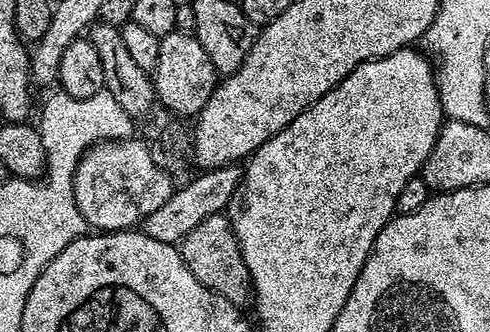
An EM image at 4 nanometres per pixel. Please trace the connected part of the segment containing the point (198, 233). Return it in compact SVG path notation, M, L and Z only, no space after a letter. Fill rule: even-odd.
M224 213L207 216L195 228L187 232L179 243L179 249L187 268L191 268L191 276L199 280L201 286L214 290L231 304L242 308L254 301L253 287L249 280L247 264L241 255L235 232L231 228L228 217Z

